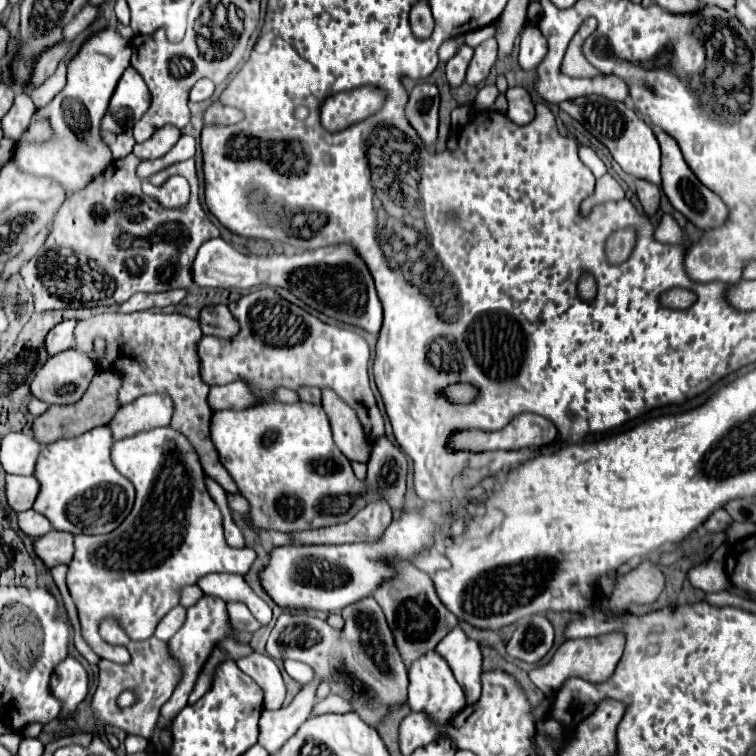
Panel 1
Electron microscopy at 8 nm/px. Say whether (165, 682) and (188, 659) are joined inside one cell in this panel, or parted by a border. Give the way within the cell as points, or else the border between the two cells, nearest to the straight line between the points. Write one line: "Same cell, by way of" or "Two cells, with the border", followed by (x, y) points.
Two cells, with the border (151, 741), (158, 718), (160, 717), (160, 710), (167, 701), (170, 701), (181, 678), (179, 664), (170, 656), (167, 643)

